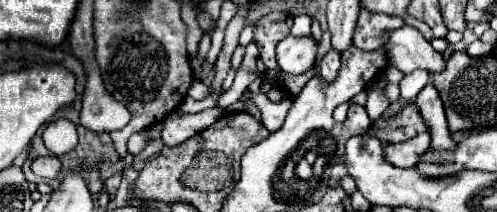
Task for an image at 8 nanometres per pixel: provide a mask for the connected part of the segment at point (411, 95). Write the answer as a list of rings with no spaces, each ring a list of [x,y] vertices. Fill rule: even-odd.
[[[417,70],[417,72],[411,72],[411,74],[407,74],[403,80],[401,80],[401,98],[405,98],[405,100],[415,100],[415,96],[421,92],[421,88],[425,86],[425,84],[429,84],[429,74],[427,72],[421,72],[421,70]]]

